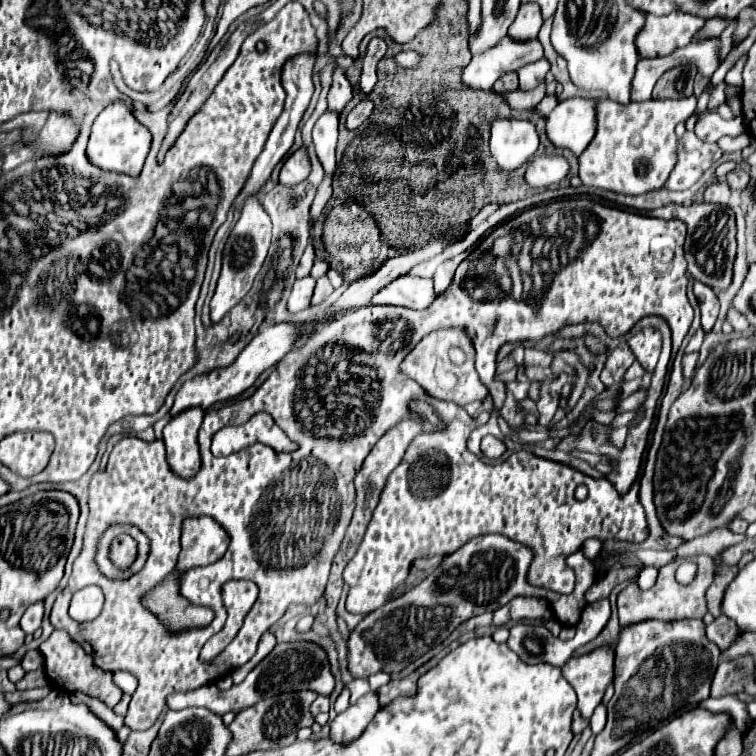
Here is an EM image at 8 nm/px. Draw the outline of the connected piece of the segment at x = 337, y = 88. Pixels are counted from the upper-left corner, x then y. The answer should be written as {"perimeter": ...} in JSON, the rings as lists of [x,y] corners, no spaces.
{"perimeter":[[[336,66],[332,74],[332,86],[328,92],[328,108],[342,112],[342,108],[352,100],[352,86],[346,78],[346,68]]]}

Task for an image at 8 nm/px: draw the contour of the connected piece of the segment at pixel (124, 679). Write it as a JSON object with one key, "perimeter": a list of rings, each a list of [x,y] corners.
{"perimeter":[[[114,672],[114,684],[118,684],[120,686],[120,690],[122,692],[126,692],[126,694],[134,694],[134,690],[136,690],[136,686],[138,686],[138,680],[132,676],[132,674],[128,674],[128,672]]]}

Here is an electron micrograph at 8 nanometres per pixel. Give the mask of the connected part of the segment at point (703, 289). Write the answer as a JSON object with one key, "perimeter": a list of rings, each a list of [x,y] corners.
{"perimeter":[[[696,282],[696,298],[698,298],[698,302],[700,302],[700,314],[702,314],[702,330],[704,332],[710,332],[712,330],[712,326],[714,326],[714,322],[716,322],[716,318],[718,318],[718,298],[716,298],[716,294],[706,286],[706,284],[702,284],[702,282]]]}

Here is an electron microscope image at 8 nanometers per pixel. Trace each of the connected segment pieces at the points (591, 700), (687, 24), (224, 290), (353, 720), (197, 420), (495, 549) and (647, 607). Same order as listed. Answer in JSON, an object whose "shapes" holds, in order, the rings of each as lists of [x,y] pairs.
{"shapes":[[[[602,646],[586,656],[572,658],[562,674],[578,694],[578,710],[584,718],[590,718],[614,678],[614,648]]],[[[672,12],[668,16],[646,14],[646,24],[636,38],[638,52],[642,58],[668,56],[674,50],[690,44],[704,22],[704,18],[682,12]]],[[[248,196],[240,214],[240,220],[232,228],[226,246],[224,246],[224,260],[222,260],[222,272],[218,278],[216,292],[210,302],[210,320],[212,324],[220,322],[234,306],[240,302],[248,290],[252,288],[252,282],[266,258],[268,246],[270,246],[270,236],[272,236],[272,222],[270,216],[266,216],[266,210],[262,208],[258,196]]],[[[370,690],[356,704],[348,706],[346,712],[342,712],[334,718],[334,722],[330,724],[332,738],[336,742],[350,742],[350,740],[358,738],[358,734],[362,734],[366,730],[366,726],[374,720],[378,710],[380,710],[378,694],[374,690]]],[[[188,408],[182,414],[174,416],[164,428],[164,446],[166,446],[166,462],[178,478],[192,478],[202,462],[198,452],[198,428],[202,424],[204,410],[202,408]]],[[[486,534],[466,542],[460,550],[446,556],[442,564],[426,576],[418,586],[410,588],[402,596],[386,602],[382,608],[370,612],[352,632],[348,642],[348,668],[354,678],[368,678],[376,672],[400,672],[410,662],[438,646],[450,636],[450,632],[472,616],[482,612],[496,612],[516,596],[542,596],[550,602],[556,618],[564,626],[576,626],[582,610],[586,608],[586,590],[594,580],[594,562],[582,551],[566,558],[566,564],[576,572],[576,588],[570,596],[554,594],[544,588],[528,584],[530,548],[516,544],[500,534]]],[[[694,556],[692,558],[698,564],[698,578],[688,584],[680,586],[674,578],[674,572],[678,568],[678,560],[662,566],[658,570],[658,580],[650,590],[642,591],[635,589],[635,582],[623,589],[617,597],[618,617],[621,626],[628,626],[642,620],[682,620],[682,618],[702,618],[706,614],[706,590],[712,584],[712,574],[710,574],[710,556]]]]}

